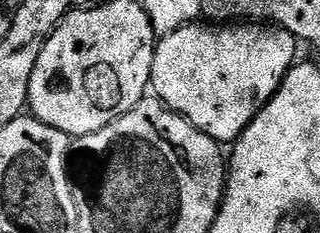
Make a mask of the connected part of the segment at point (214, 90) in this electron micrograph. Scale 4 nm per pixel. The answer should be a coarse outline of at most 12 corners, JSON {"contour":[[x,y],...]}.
{"contour":[[275,24],[157,41],[159,101],[232,144],[278,92],[298,39]]}

